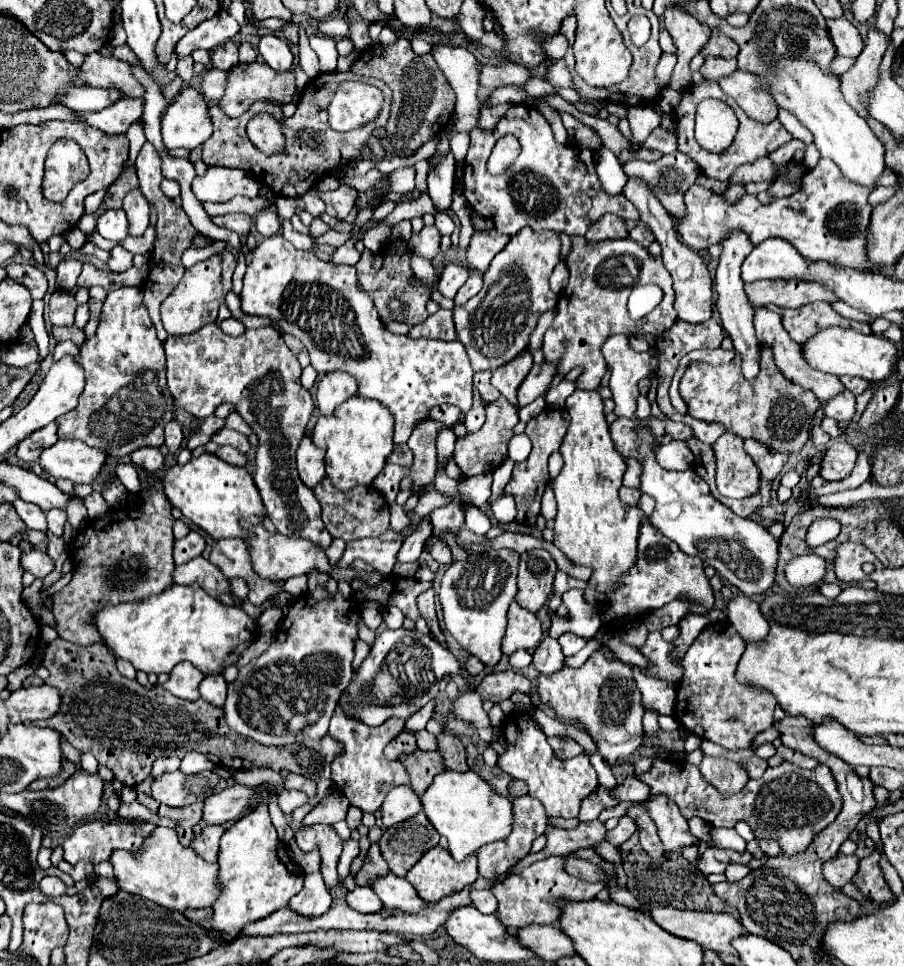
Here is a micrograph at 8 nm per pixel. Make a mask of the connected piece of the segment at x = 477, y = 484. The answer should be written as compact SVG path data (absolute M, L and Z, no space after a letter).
M490 474L472 476L472 478L466 478L464 482L458 484L460 496L468 498L478 508L486 506L488 498L490 498L490 486L492 486L492 476Z

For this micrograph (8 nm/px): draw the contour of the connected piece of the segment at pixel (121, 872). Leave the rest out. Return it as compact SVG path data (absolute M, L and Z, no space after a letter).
M156 826L136 852L114 850L110 864L120 890L148 898L168 910L184 912L186 906L208 908L212 900L216 900L216 894L220 894L220 886L216 884L218 864L210 864L202 860L192 848L184 848L178 842L176 830L172 828Z

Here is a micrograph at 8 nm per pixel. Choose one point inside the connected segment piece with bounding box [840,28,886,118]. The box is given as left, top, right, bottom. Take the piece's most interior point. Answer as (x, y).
(861, 77)

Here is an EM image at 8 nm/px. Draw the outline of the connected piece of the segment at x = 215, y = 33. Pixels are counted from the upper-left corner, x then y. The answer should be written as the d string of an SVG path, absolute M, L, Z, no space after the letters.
M220 10L216 16L200 22L192 32L188 32L176 46L178 58L190 54L196 48L212 50L218 44L224 44L232 40L240 32L240 24L226 14L226 10Z

